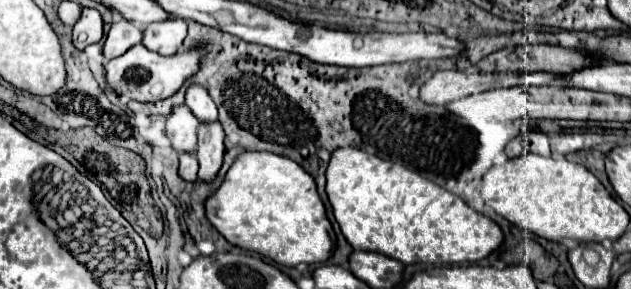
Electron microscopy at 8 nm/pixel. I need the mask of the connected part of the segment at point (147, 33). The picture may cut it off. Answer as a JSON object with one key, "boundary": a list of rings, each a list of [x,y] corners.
{"boundary":[[[170,18],[166,22],[152,22],[144,30],[142,44],[158,54],[170,56],[182,48],[182,42],[186,38],[186,20],[182,18]]]}

